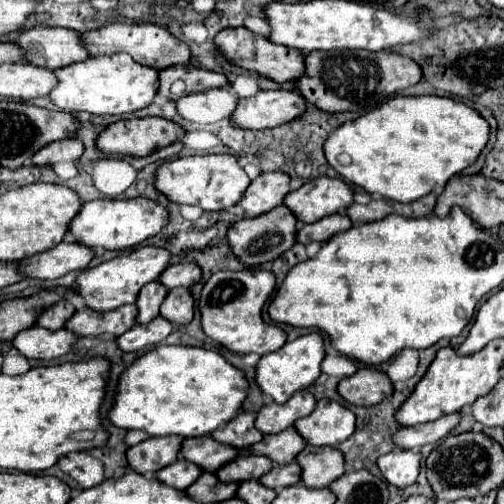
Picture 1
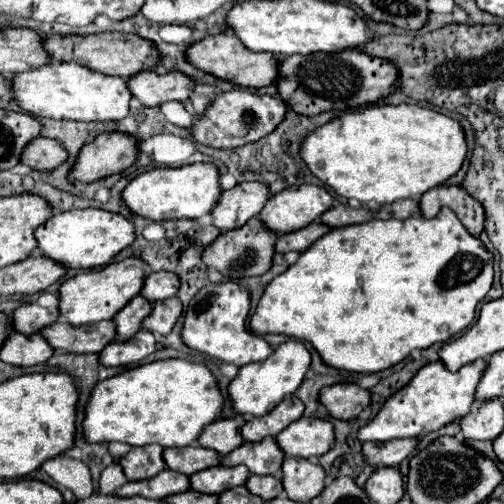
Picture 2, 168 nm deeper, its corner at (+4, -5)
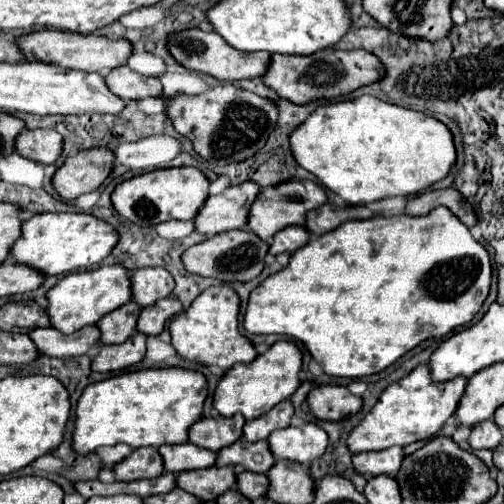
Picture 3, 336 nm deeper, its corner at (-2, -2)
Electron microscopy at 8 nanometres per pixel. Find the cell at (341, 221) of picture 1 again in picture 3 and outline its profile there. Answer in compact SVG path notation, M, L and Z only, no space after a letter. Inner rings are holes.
M287 227L283 231L279 231L275 237L273 237L273 243L269 247L269 253L273 255L279 255L283 251L287 253L295 253L297 249L301 249L303 245L307 245L311 239L311 233L307 233L307 227Z

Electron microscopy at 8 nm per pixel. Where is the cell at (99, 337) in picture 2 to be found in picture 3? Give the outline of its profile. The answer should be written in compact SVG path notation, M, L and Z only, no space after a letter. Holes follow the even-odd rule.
M97 325L83 327L71 335L65 335L53 327L39 327L31 331L31 339L35 341L37 349L43 355L77 357L77 355L85 355L87 349L93 349L95 345L99 345L99 327Z

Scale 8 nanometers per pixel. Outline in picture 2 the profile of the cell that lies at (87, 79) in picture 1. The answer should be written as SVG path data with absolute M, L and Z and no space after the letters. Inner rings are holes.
M51 62L29 72L13 74L9 82L13 100L25 112L53 120L121 120L127 116L133 98L123 78L105 76L75 62Z

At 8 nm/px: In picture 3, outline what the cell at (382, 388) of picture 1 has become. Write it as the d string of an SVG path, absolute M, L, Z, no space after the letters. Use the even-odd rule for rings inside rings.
M321 385L311 389L307 403L311 413L325 421L341 421L349 415L355 415L363 407L363 399L351 395L351 391L341 385Z

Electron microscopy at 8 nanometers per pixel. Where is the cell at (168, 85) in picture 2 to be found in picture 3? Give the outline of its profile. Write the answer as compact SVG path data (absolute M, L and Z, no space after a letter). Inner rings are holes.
M127 65L115 69L107 75L107 85L113 93L123 97L123 101L137 101L145 97L163 97L163 87L157 77L145 77Z

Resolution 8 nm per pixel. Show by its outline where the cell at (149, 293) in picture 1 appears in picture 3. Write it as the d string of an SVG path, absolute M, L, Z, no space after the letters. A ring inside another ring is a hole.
M135 301L125 303L123 307L119 307L117 311L107 313L97 325L101 329L101 343L109 345L109 343L123 343L127 341L135 331L137 331L137 317L141 313L141 305L137 305Z

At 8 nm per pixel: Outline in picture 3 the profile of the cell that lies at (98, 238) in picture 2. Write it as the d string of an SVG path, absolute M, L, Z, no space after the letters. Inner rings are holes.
M39 213L23 223L21 239L11 251L15 263L25 263L45 275L61 275L83 267L99 265L119 243L113 225L89 213Z

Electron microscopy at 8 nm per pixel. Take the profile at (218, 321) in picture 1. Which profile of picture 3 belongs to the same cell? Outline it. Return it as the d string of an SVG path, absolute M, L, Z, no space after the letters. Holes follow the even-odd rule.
M215 285L205 289L189 309L179 313L171 325L171 345L177 353L189 361L203 365L217 365L223 369L231 369L237 363L251 363L259 355L253 343L239 331L239 307L241 299L235 289L229 285Z

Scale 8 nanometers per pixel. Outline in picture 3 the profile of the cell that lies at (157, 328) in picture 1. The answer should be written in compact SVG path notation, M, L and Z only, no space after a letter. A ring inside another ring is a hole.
M135 333L121 345L101 345L99 355L91 363L91 369L99 373L121 371L125 367L131 367L143 361L145 353L147 353L147 335Z

